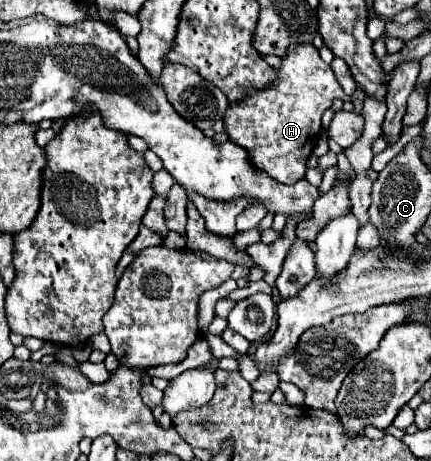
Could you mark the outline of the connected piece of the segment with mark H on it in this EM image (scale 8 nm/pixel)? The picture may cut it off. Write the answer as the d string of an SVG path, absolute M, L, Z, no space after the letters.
M313 44L289 46L277 80L263 92L249 96L243 104L229 106L225 114L225 132L229 140L243 146L253 164L265 170L281 184L295 184L305 178L307 158L317 146L321 134L321 116L335 98L347 100L329 64L319 56Z

